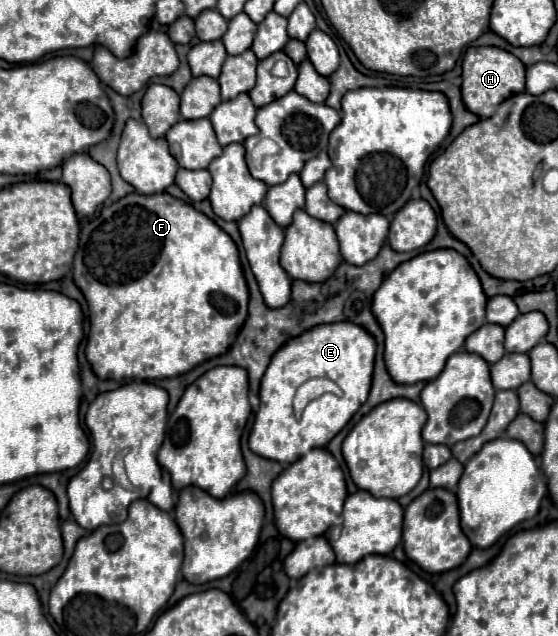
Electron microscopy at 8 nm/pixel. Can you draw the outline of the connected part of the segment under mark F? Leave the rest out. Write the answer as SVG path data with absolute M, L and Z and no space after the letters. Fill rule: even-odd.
M128 193L124 199L118 199L106 207L100 209L94 217L82 221L80 231L80 247L74 257L74 283L80 287L88 301L90 309L90 333L88 333L88 345L86 345L86 357L94 369L94 373L100 379L138 379L138 381L152 381L152 379L164 379L164 377L176 377L182 375L202 361L226 353L226 349L236 341L236 335L240 327L244 325L244 319L248 317L248 285L240 267L238 259L238 247L232 241L232 237L220 229L210 217L206 217L202 211L194 209L190 203L184 203L170 193L156 193L156 195L140 195L140 193Z

